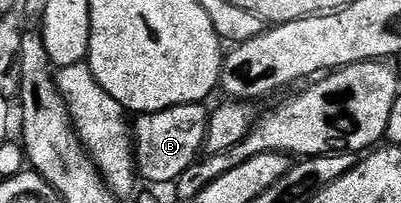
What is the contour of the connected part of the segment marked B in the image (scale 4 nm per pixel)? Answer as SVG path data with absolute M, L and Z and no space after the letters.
M204 103L180 104L167 110L147 112L136 117L131 127L133 159L137 165L137 175L146 185L169 184L195 164L205 147L205 132L208 130L209 116Z

